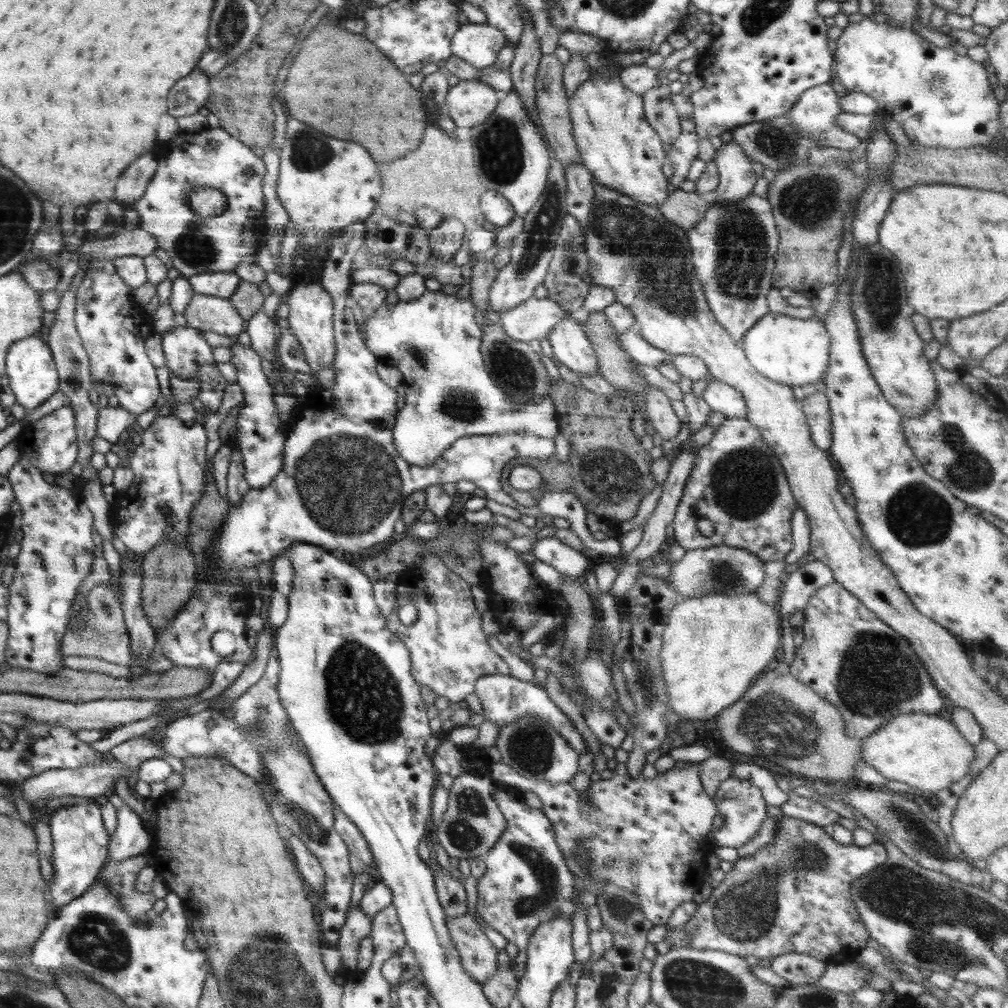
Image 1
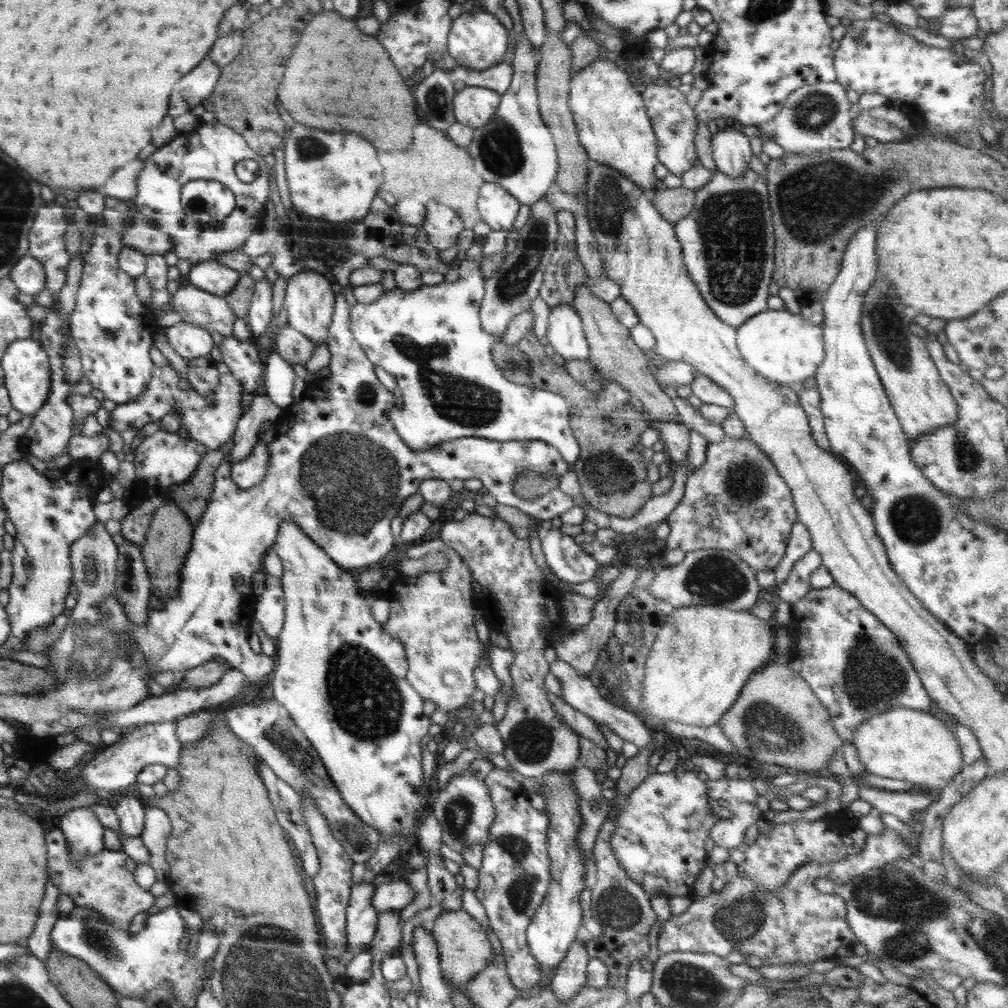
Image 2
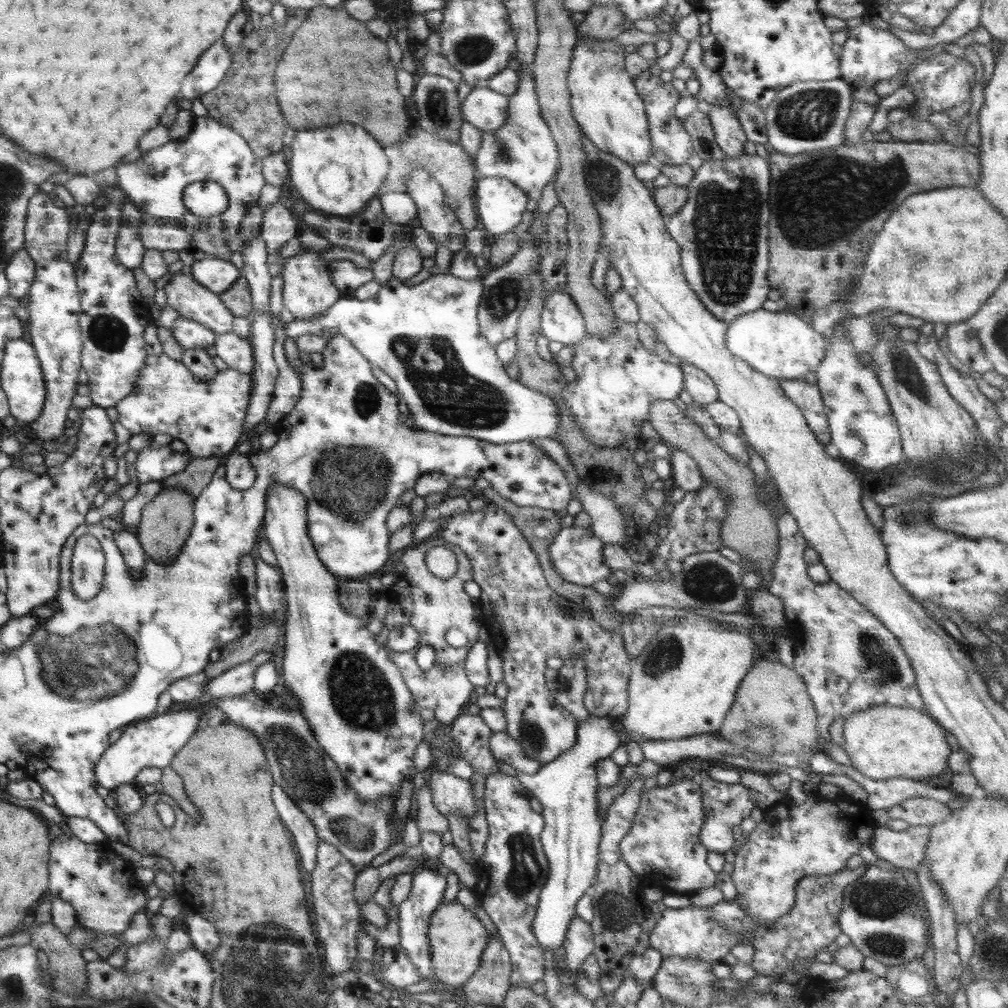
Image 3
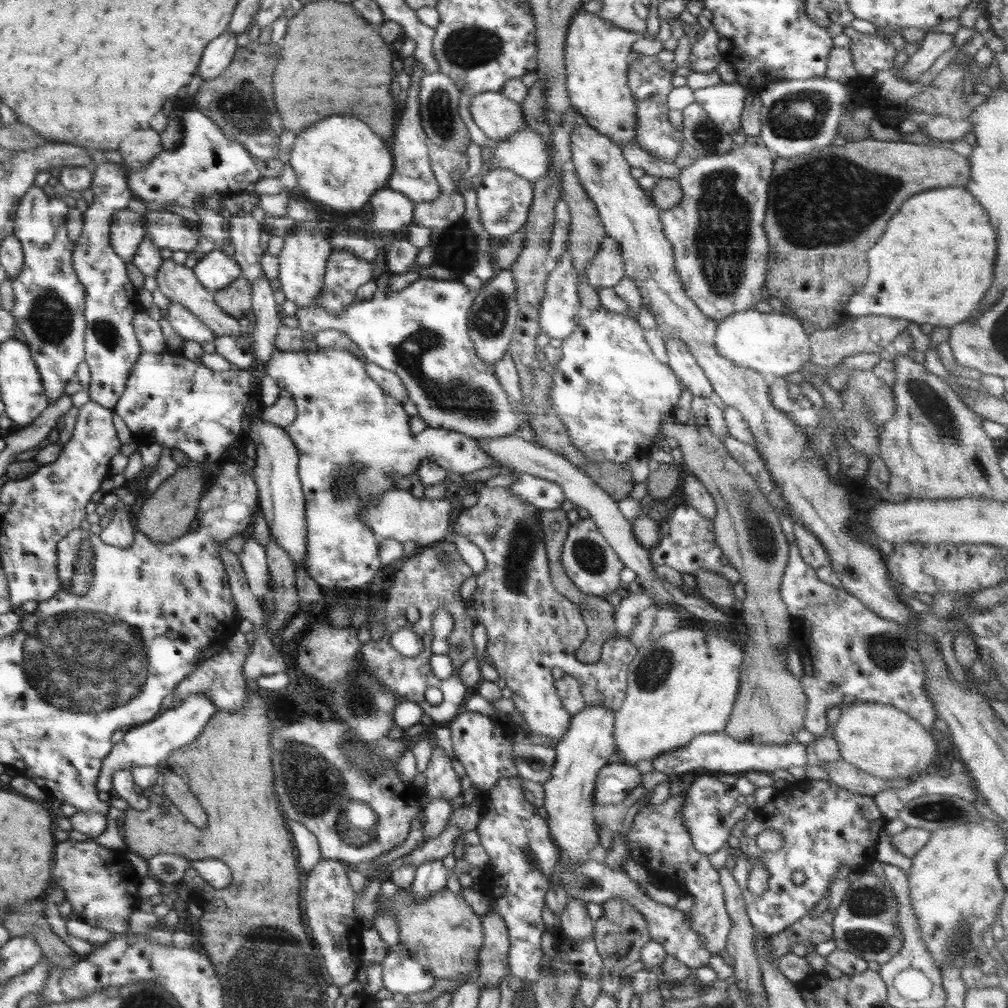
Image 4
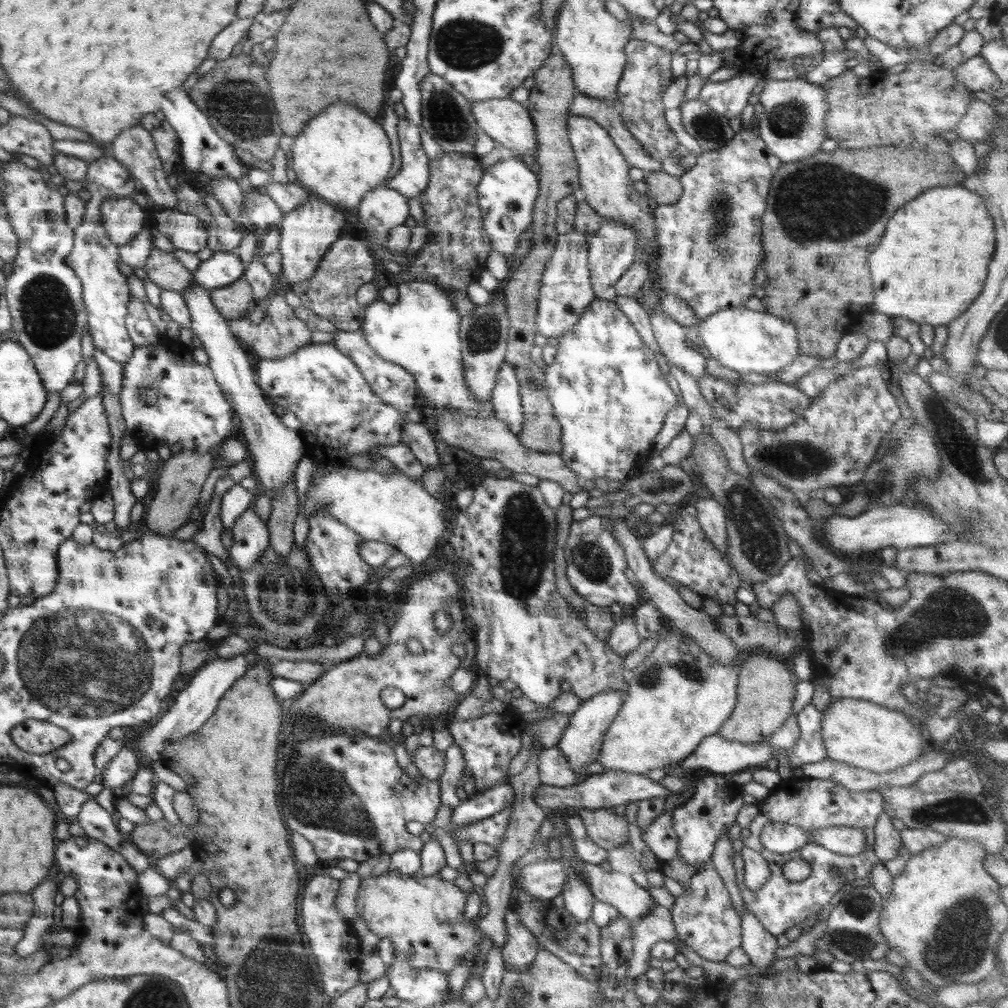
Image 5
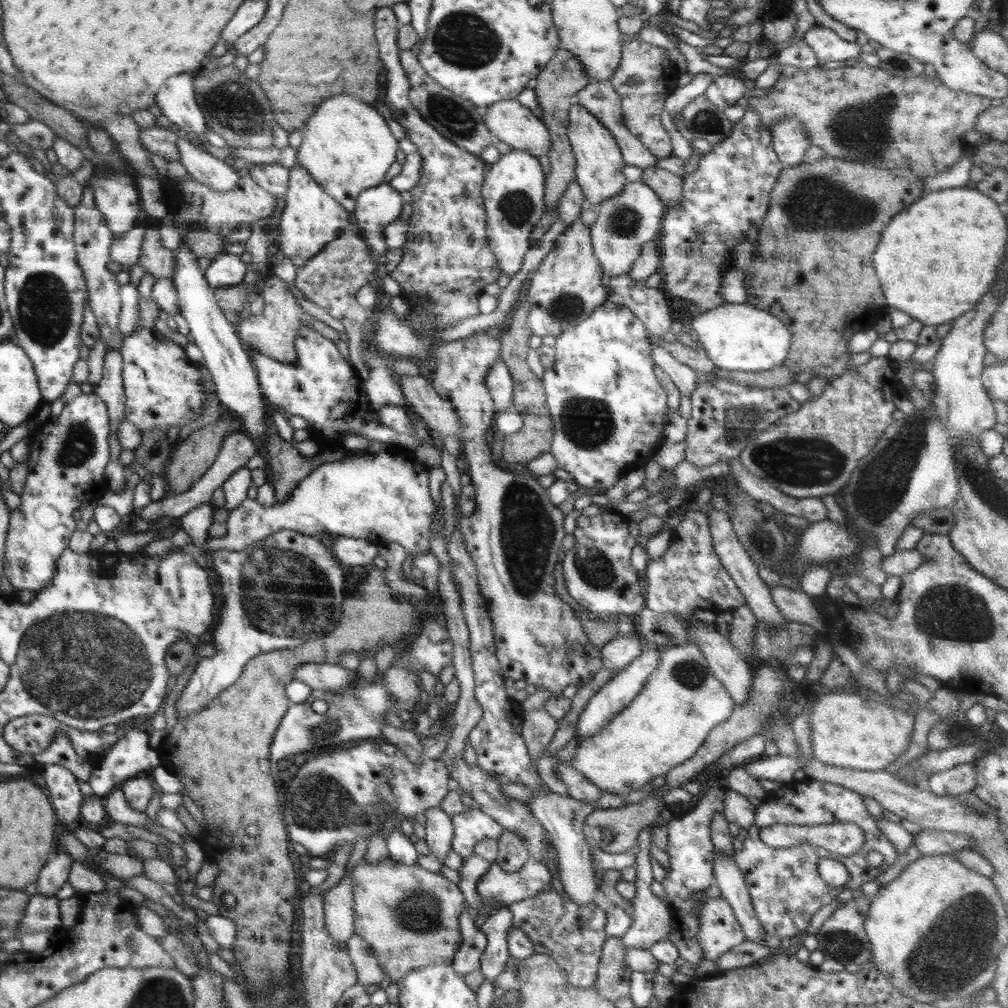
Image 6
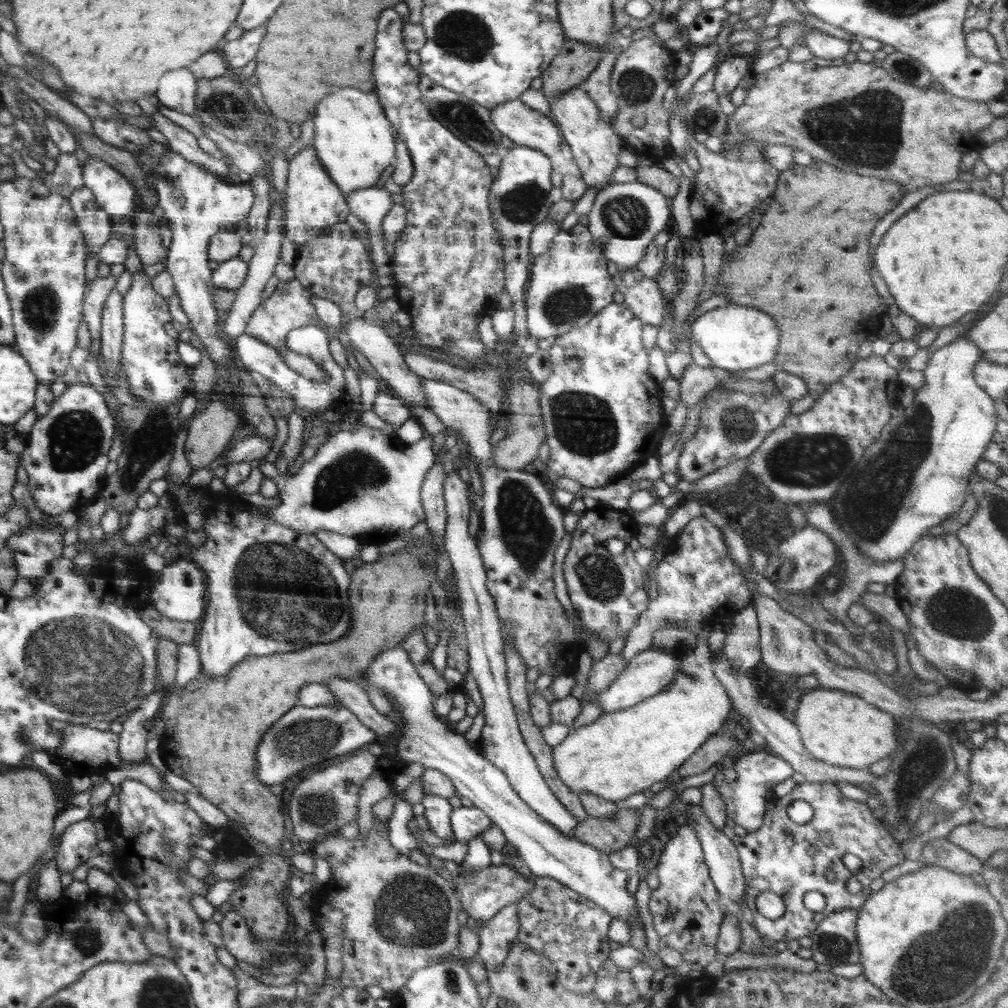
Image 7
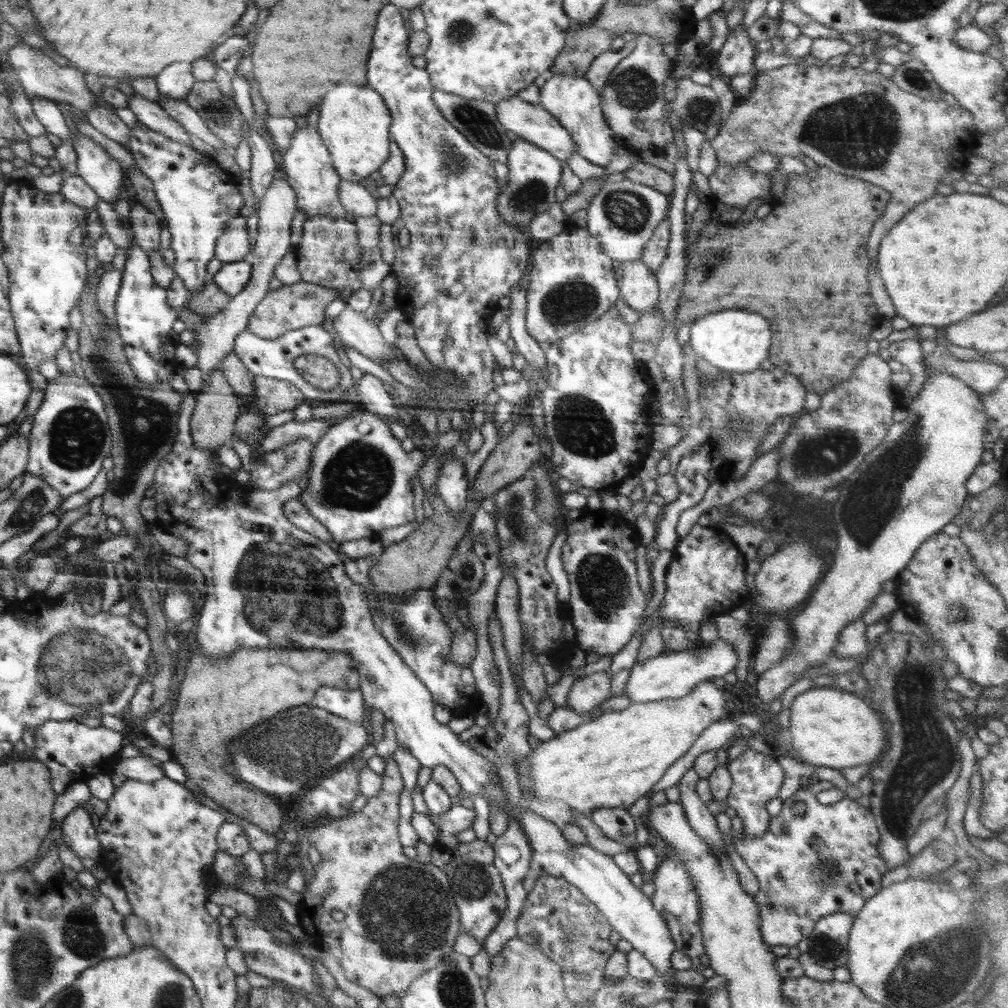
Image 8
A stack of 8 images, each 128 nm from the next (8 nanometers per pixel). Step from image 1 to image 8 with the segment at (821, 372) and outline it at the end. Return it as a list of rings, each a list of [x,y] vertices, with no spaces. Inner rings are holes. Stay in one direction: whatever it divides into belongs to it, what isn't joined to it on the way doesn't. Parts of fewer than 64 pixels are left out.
[[[719,309],[697,318],[690,327],[690,346],[700,359],[728,373],[752,372],[769,358],[773,338],[769,320],[746,309]]]

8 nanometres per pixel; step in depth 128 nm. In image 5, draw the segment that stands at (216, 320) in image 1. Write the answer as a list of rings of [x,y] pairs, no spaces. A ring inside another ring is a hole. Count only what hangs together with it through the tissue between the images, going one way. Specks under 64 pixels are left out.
[[[152,244],[152,251],[142,267],[147,274],[147,279],[156,284],[160,289],[185,292],[192,285],[193,274],[174,257],[174,254],[162,252]],[[277,286],[269,297],[265,317],[259,324],[251,323],[248,318],[227,319],[229,329],[234,337],[242,340],[251,347],[262,359],[280,358],[288,356],[311,343],[311,331],[306,323],[294,315],[292,307],[285,302],[284,286]]]

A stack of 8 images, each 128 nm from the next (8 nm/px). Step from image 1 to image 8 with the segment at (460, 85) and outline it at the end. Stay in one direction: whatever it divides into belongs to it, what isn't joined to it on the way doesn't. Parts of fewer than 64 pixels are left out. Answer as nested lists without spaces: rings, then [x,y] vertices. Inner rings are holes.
[[[512,97],[499,102],[496,106],[496,116],[500,124],[508,131],[514,132],[519,138],[527,140],[540,148],[547,150],[560,160],[567,160],[575,152],[575,144],[570,133],[554,116],[540,104],[530,104],[520,97]]]

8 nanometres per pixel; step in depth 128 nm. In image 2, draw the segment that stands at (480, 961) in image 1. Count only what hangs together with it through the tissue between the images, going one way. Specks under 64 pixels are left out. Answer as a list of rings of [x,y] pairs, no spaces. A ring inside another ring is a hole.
[[[464,909],[440,913],[434,921],[431,932],[437,942],[442,974],[452,986],[464,985],[472,980],[488,967],[490,958],[494,955],[486,931]]]

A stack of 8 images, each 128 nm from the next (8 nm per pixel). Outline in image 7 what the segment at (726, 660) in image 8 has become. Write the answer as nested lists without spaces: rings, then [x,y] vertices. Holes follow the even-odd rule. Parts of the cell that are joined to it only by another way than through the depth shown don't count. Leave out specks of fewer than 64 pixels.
[[[648,648],[627,662],[618,678],[610,684],[610,688],[602,696],[598,696],[594,703],[602,709],[602,715],[629,709],[650,696],[656,696],[658,692],[664,692],[664,688],[670,688],[678,671],[678,655],[657,648]]]

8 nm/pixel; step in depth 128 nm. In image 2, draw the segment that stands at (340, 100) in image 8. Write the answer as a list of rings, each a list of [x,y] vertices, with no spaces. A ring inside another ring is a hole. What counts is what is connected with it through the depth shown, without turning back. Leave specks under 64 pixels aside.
[[[294,124],[283,140],[290,200],[298,213],[331,224],[363,220],[384,182],[376,148],[356,134],[328,134]]]

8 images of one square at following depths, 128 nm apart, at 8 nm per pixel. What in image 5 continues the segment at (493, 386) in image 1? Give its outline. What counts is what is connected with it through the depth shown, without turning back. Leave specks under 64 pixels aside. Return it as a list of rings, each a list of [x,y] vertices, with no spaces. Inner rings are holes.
[[[418,280],[399,284],[397,287],[399,290],[398,302],[389,304],[382,298],[378,298],[364,307],[361,328],[358,330],[364,336],[364,341],[374,353],[384,360],[399,364],[411,372],[419,391],[419,397],[423,398],[424,402],[428,402],[432,410],[437,410],[437,412],[459,410],[466,416],[473,416],[474,418],[494,417],[495,410],[491,400],[484,404],[479,403],[466,386],[459,336],[461,316],[452,304],[450,297],[446,296],[442,288],[428,284],[428,282],[418,282]]]

